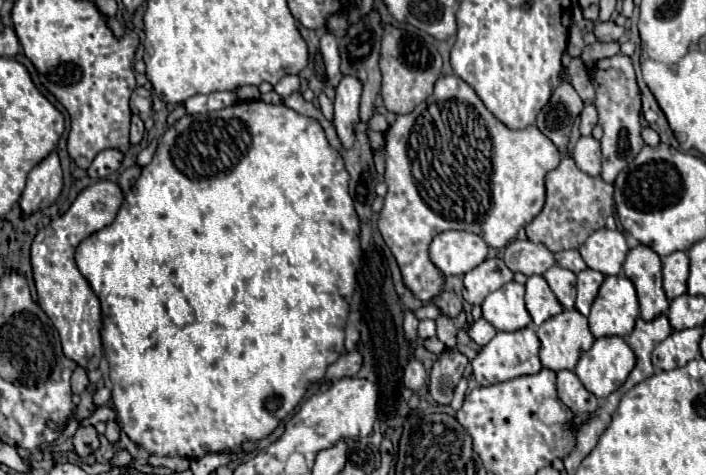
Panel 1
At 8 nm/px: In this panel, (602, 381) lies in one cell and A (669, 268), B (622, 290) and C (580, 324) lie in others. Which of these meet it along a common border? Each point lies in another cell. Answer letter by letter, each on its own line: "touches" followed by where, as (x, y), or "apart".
A: apart
B: touches (610, 335)
C: touches (582, 354)

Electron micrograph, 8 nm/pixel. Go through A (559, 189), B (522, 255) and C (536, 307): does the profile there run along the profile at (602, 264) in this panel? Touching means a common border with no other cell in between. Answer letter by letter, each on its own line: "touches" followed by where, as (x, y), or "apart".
A: touches (588, 236)
B: apart
C: apart

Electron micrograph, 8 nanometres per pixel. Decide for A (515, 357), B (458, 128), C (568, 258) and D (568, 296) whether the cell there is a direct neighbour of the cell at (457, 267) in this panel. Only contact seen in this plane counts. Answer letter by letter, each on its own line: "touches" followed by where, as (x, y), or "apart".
A: apart
B: touches (443, 232)
C: apart
D: apart

